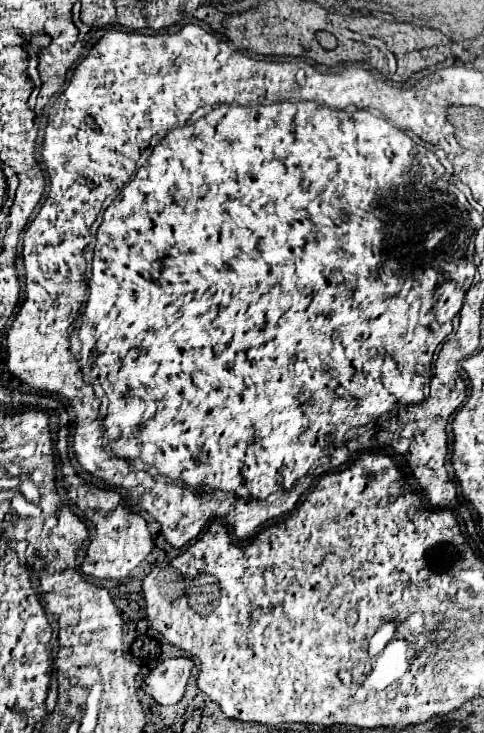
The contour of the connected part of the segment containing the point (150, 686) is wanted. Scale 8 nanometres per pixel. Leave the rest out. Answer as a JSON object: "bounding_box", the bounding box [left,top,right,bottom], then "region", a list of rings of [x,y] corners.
{"bounding_box":[142,656,192,706],"region":[[[184,656],[166,658],[164,662],[154,666],[146,674],[146,678],[142,682],[142,690],[148,696],[152,696],[158,704],[172,706],[182,698],[184,688],[188,684],[190,670],[192,670],[190,658],[184,658]]]}

